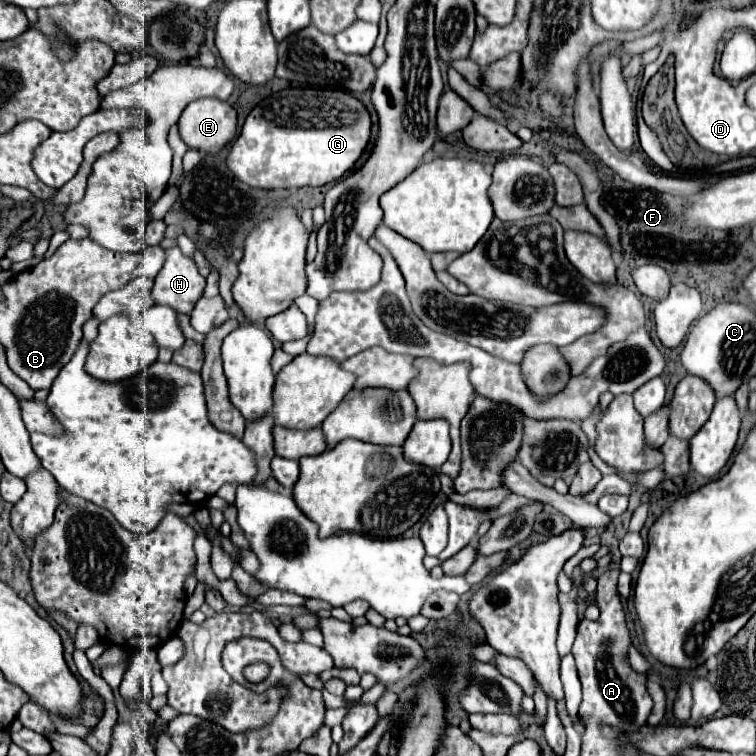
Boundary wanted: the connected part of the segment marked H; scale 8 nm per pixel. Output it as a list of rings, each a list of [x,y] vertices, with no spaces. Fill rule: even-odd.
[[[179,247],[165,249],[165,265],[155,277],[153,299],[159,305],[169,305],[177,313],[191,313],[197,299],[203,295],[205,279],[195,261],[181,253]]]

